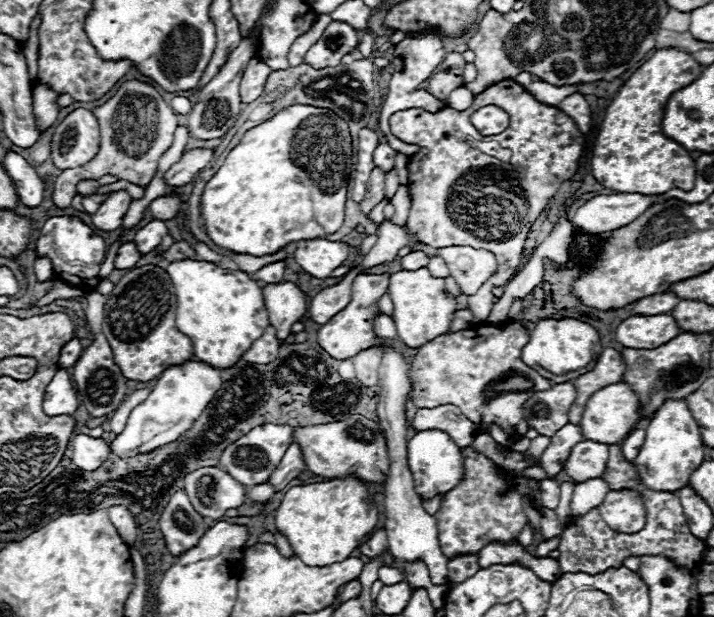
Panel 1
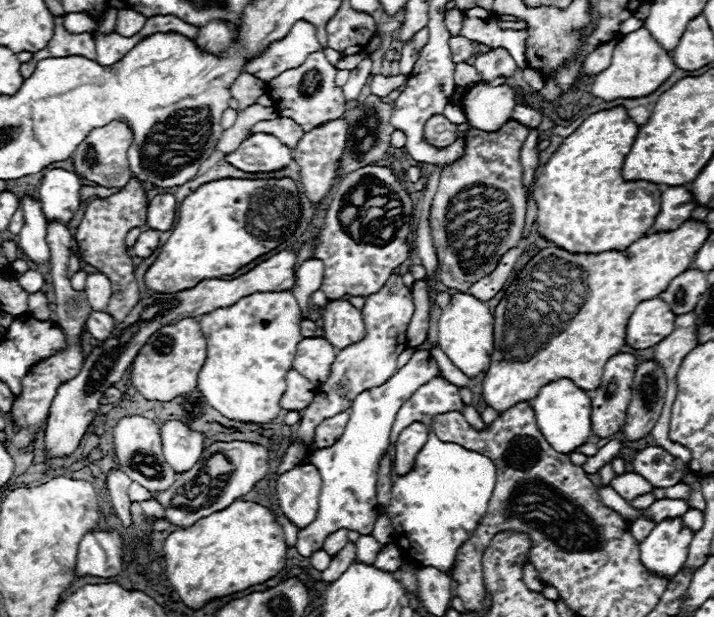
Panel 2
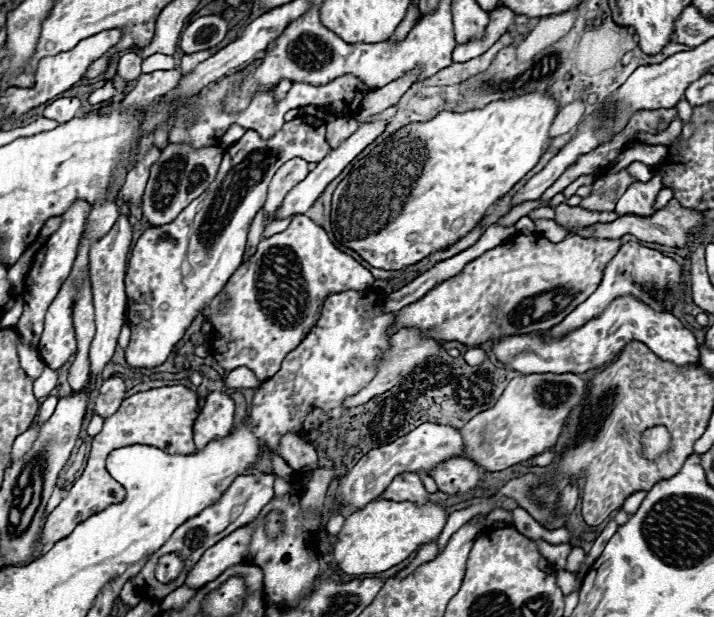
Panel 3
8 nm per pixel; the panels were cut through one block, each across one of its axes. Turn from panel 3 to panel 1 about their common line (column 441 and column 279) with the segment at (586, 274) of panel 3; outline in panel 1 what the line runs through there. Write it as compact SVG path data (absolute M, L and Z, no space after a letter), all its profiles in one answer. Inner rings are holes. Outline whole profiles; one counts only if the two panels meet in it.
M292 282L268 284L264 290L264 302L268 308L270 324L276 328L276 336L286 340L290 336L290 328L306 314L306 298Z

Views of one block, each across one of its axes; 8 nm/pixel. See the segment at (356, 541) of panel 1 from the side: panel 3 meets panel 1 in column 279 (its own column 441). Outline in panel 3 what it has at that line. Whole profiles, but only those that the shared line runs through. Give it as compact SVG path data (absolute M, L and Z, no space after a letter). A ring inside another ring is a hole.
M372 500L368 502L362 510L356 510L354 514L350 514L340 530L340 534L336 536L336 542L332 546L332 554L334 554L334 562L336 566L350 576L360 576L360 574L376 574L376 572L384 572L396 564L400 564L402 560L406 560L418 546L434 542L438 538L438 534L442 532L446 524L446 508L436 506L432 502L426 502L424 506L416 506L412 502L392 502L392 500Z

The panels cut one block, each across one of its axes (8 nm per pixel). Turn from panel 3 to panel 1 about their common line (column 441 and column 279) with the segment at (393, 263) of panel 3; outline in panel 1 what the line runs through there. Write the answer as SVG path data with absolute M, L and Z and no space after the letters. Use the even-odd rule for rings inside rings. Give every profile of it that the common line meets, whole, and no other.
M308 104L288 106L272 120L250 128L206 184L200 198L200 216L206 224L206 234L220 248L250 256L276 254L292 242L334 234L344 220L352 170L352 136L348 124L326 108Z

